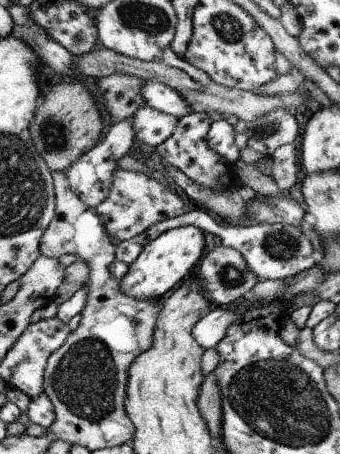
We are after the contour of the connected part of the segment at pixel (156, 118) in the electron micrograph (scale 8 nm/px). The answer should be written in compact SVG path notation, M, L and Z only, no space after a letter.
M142 104L132 118L135 137L152 148L172 136L178 121L174 115L160 112L146 104Z

